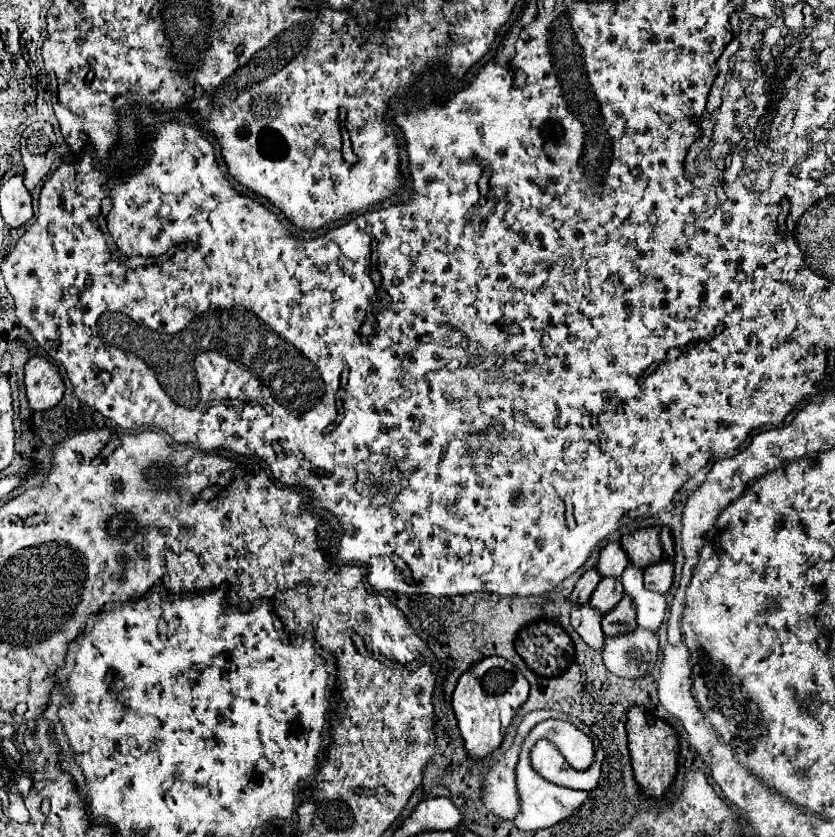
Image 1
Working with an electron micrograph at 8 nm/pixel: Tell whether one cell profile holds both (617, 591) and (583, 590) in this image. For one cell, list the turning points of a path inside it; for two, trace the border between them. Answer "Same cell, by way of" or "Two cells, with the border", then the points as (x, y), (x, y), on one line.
Two cells, with the border (590, 602), (590, 597), (592, 596), (594, 589), (596, 589), (596, 587), (598, 586), (598, 583), (600, 583), (600, 581), (602, 580), (602, 577)

